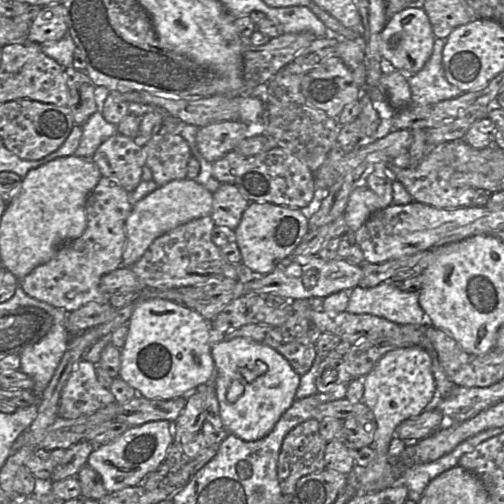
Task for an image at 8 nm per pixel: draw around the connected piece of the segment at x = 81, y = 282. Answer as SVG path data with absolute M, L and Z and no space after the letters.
M102 176L86 201L87 227L83 234L62 245L52 259L20 279L19 286L29 296L66 312L89 302L107 302L108 295L100 290L100 280L122 266L126 221L132 207L129 193L115 180Z

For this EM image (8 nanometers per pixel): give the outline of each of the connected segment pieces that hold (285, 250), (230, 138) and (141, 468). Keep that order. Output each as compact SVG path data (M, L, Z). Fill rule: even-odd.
M251 202L245 209L233 235L241 253L241 263L255 273L266 275L272 272L278 263L294 252L309 230L309 214L304 214L299 208Z
M222 121L200 127L196 142L201 155L214 163L250 135L250 125L241 121Z
M152 421L133 426L110 443L96 447L87 465L101 477L108 493L139 485L143 477L165 461L167 450L174 442L174 423Z

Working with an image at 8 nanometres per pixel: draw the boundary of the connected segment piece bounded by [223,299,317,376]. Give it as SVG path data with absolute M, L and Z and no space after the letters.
M308 299L292 300L291 305L292 314L283 324L279 326L244 325L226 332L223 340L240 337L267 345L281 354L298 375L304 375L311 368L317 355L315 344L308 338L308 328L311 323L309 320L310 301Z

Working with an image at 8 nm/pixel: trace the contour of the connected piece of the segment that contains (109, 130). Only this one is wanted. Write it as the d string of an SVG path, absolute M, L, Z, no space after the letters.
M96 111L82 125L82 137L74 155L91 159L98 147L117 133L117 126L107 122L102 113Z

